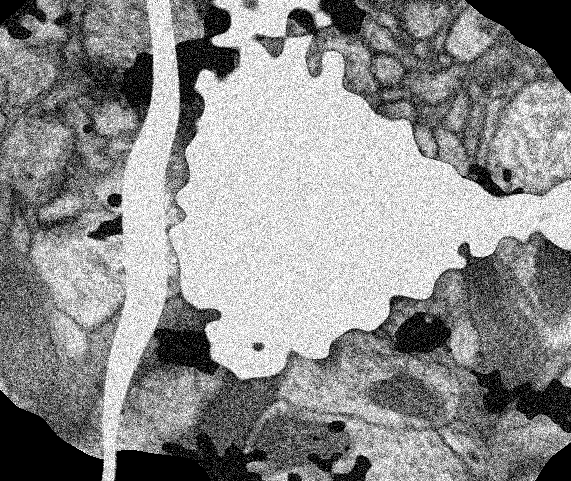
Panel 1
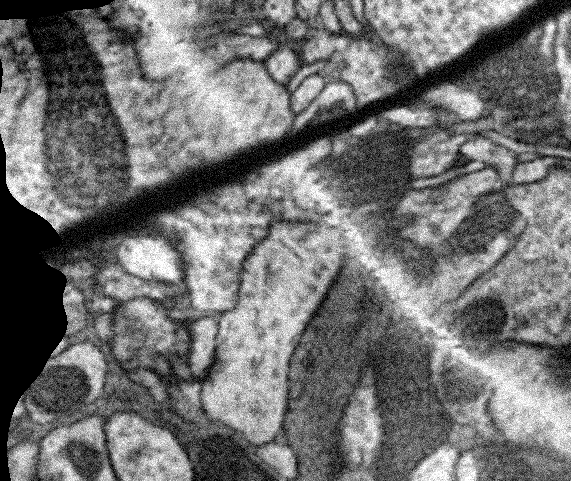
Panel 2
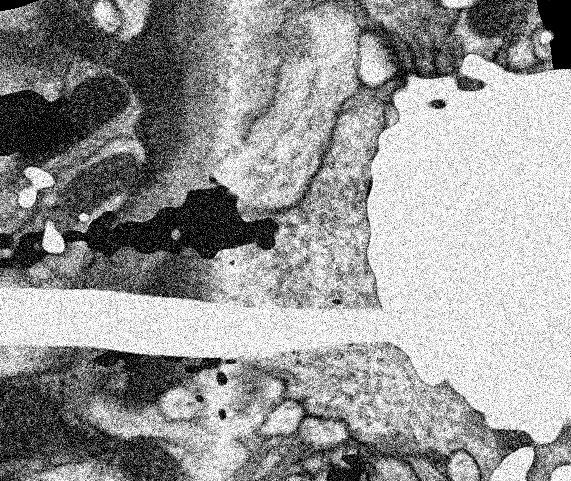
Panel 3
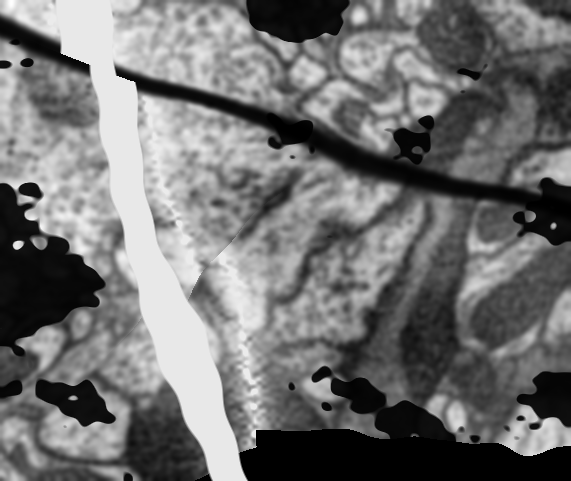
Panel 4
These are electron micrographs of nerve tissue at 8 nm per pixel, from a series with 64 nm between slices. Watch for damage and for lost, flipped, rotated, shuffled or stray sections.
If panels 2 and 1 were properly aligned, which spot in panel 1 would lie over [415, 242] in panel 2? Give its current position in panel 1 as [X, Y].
[338, 363]

